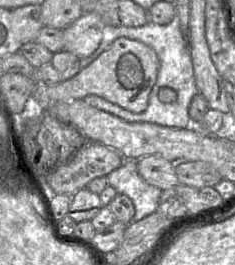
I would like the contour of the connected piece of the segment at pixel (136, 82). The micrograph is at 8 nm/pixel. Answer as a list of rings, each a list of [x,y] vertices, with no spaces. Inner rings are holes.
[[[120,37],[74,77],[47,86],[47,95],[55,101],[83,100],[88,95],[96,95],[130,112],[142,113],[148,106],[159,67],[159,59],[151,47],[137,40]]]

